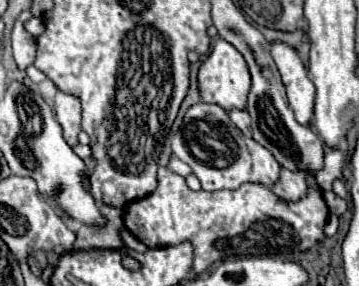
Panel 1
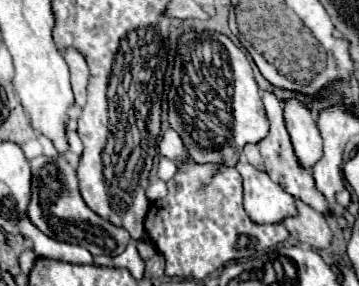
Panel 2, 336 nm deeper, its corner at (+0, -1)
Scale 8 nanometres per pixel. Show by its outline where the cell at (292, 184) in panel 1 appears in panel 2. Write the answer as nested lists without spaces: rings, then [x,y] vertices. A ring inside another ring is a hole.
[[[296,200],[298,214],[294,218],[286,218],[284,226],[294,240],[312,248],[328,248],[332,244],[332,230],[324,218],[324,214],[312,210],[304,202]]]

